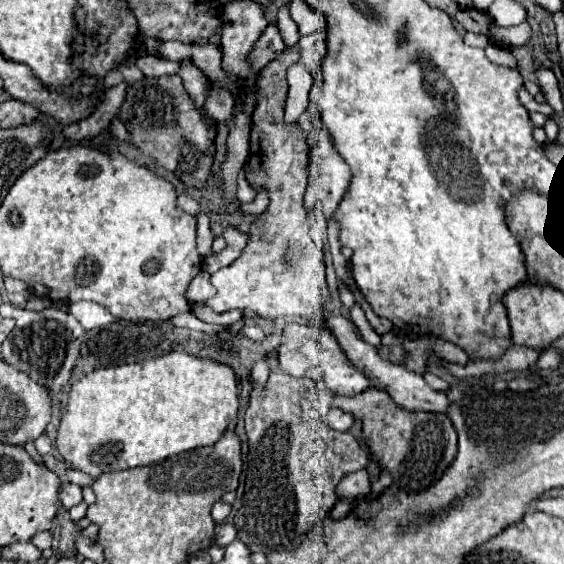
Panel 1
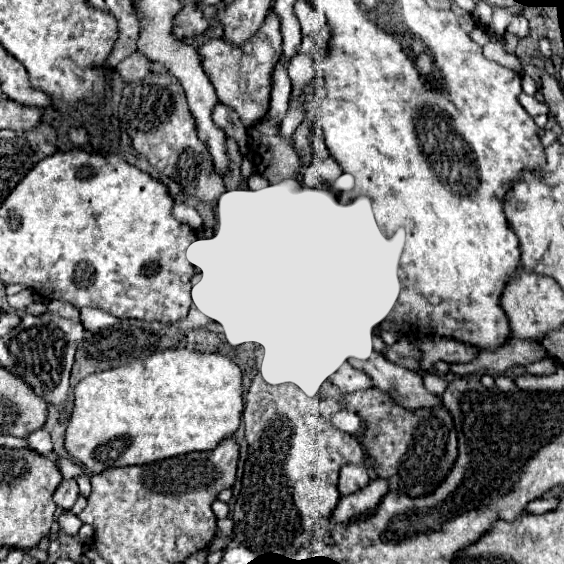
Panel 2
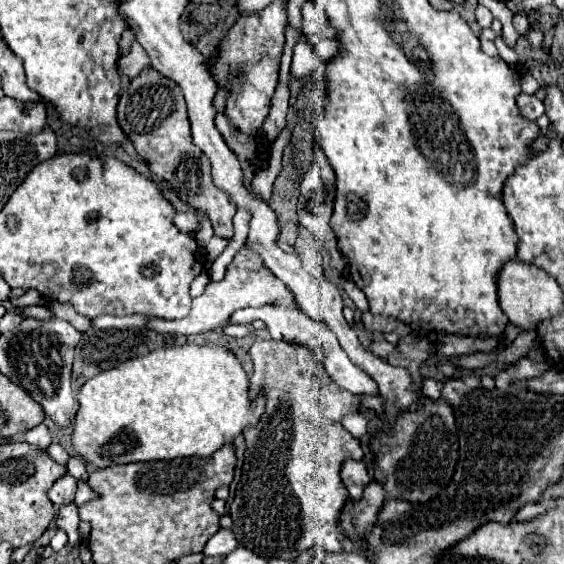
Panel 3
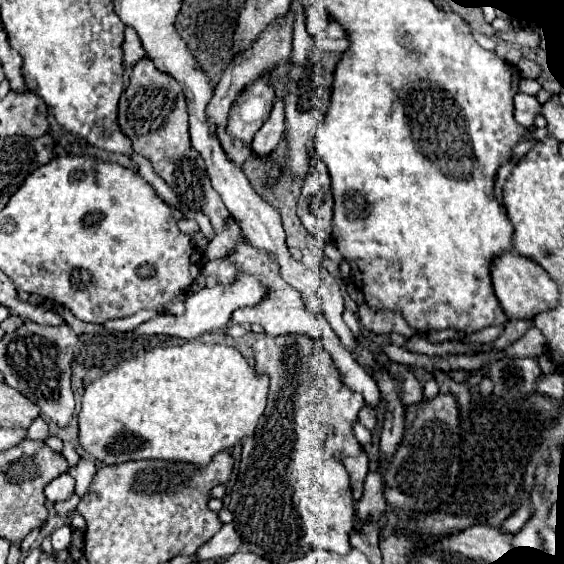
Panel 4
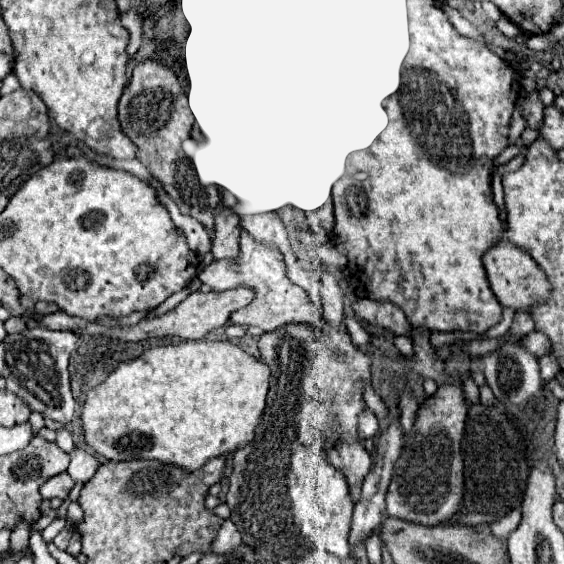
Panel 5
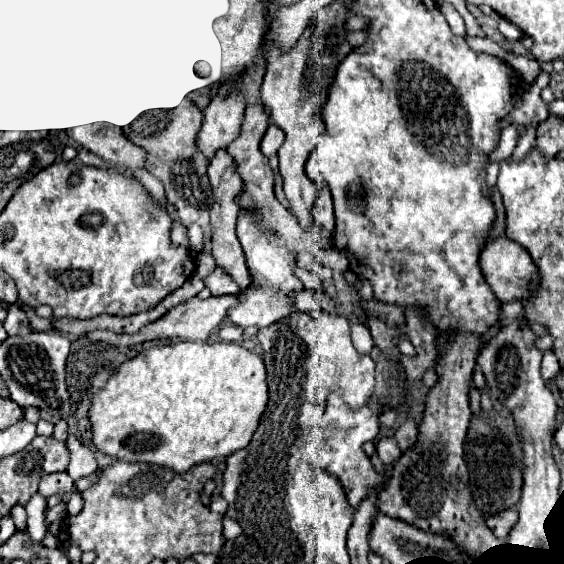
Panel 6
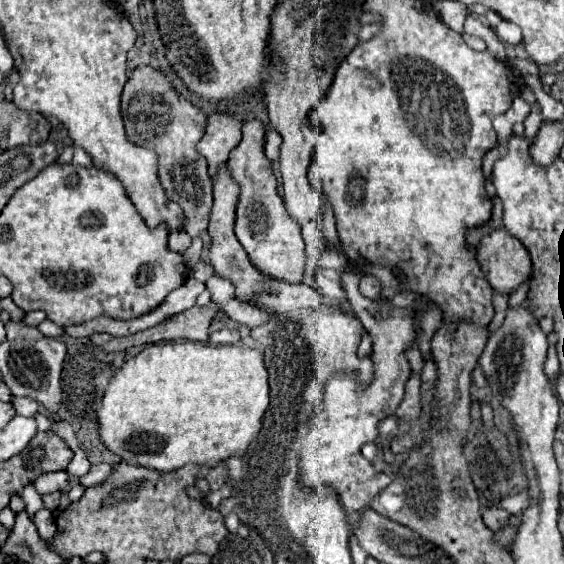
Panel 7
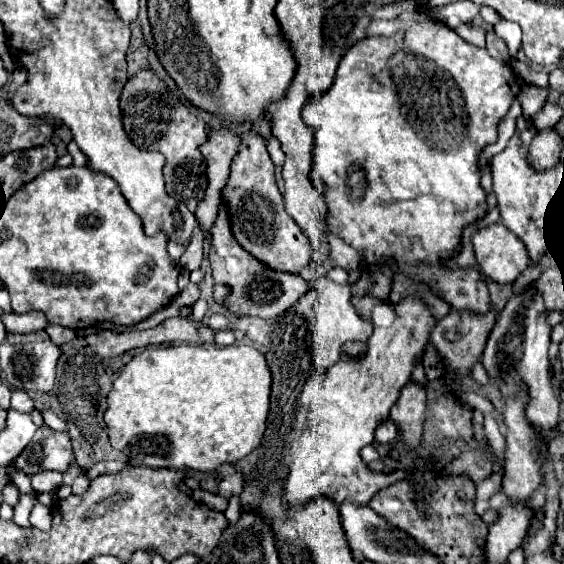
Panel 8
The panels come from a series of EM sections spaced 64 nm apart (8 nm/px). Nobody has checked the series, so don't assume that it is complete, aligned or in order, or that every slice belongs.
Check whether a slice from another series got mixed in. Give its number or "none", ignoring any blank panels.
none

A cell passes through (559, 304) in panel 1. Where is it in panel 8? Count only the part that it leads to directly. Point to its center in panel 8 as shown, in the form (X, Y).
(500, 255)

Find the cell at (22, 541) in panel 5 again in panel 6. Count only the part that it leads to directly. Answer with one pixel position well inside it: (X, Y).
(20, 515)

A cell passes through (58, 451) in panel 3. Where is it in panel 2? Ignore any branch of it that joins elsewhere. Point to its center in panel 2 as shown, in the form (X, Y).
(70, 471)

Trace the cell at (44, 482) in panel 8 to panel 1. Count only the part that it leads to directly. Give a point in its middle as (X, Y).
(72, 495)

